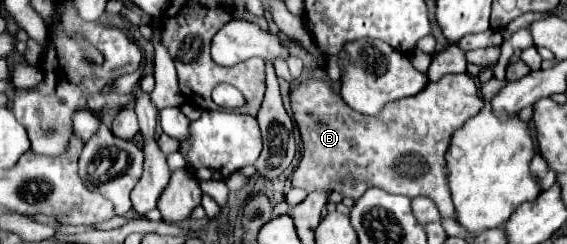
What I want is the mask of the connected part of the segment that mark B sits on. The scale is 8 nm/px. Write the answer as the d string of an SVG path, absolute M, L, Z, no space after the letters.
M448 74L438 82L428 82L416 96L388 104L380 116L352 112L340 100L340 94L328 88L328 82L314 78L290 90L290 104L304 142L302 160L292 176L296 188L308 192L330 188L358 200L368 188L378 186L408 198L428 196L436 200L444 218L456 220L444 156L452 134L484 106L470 74Z

